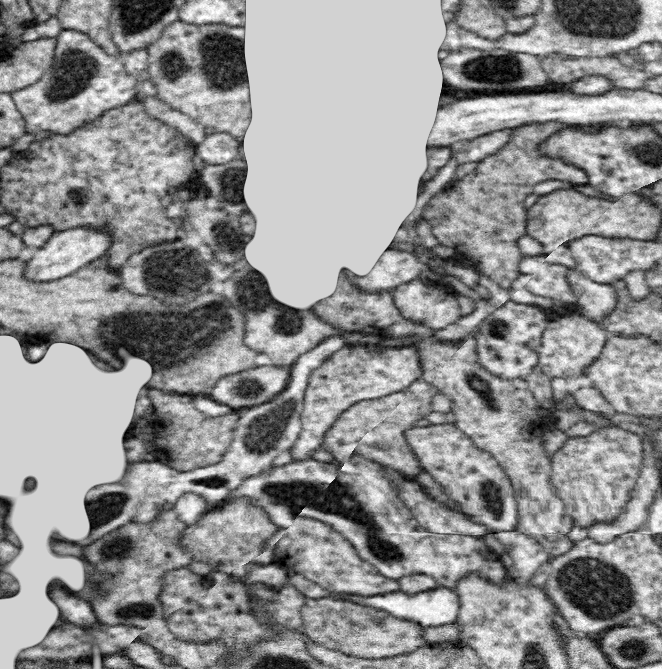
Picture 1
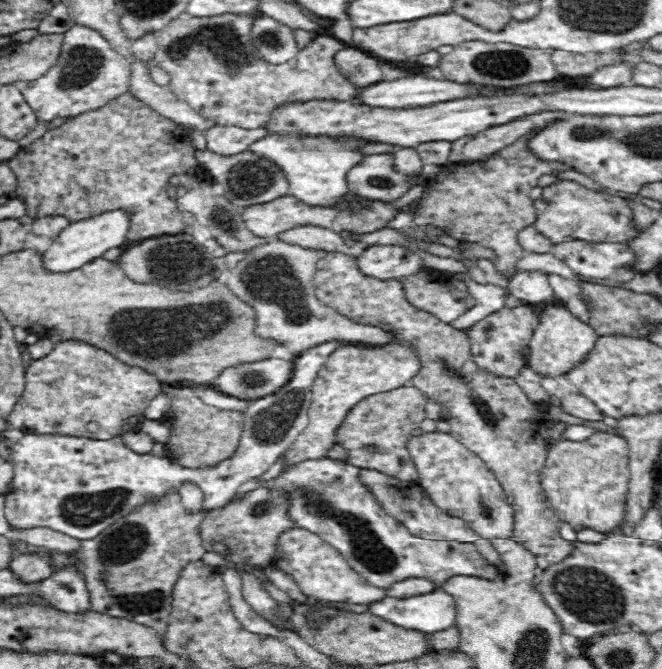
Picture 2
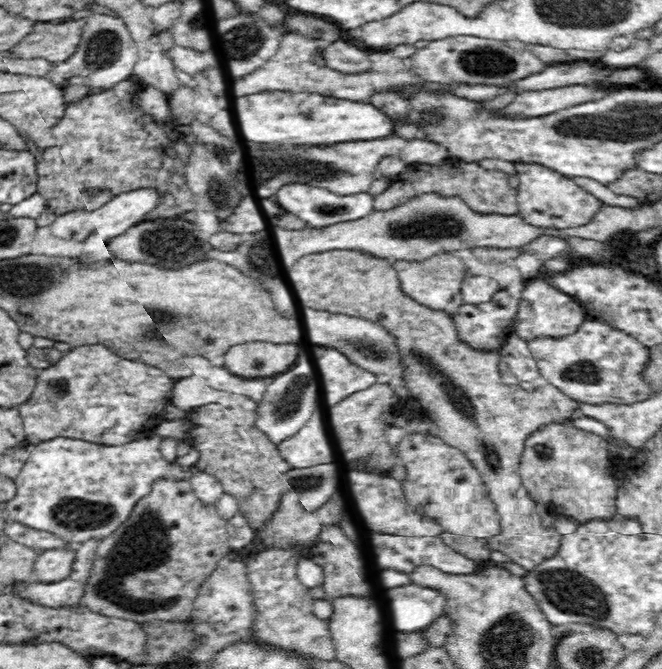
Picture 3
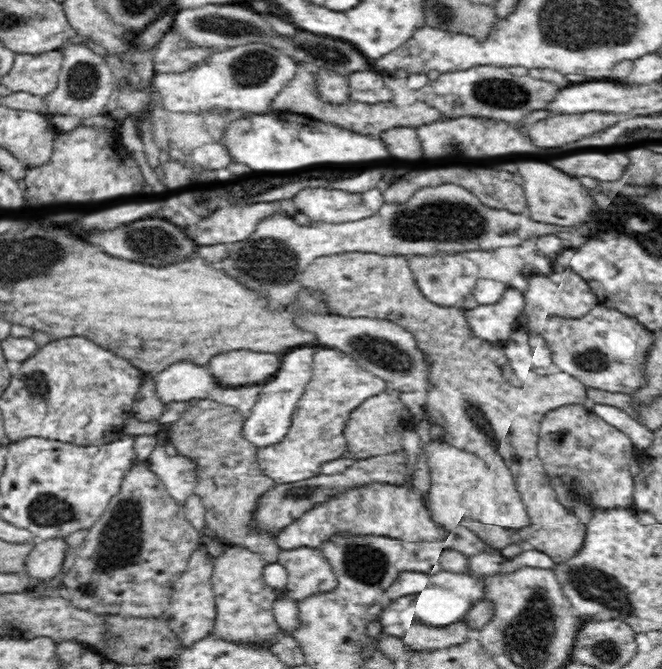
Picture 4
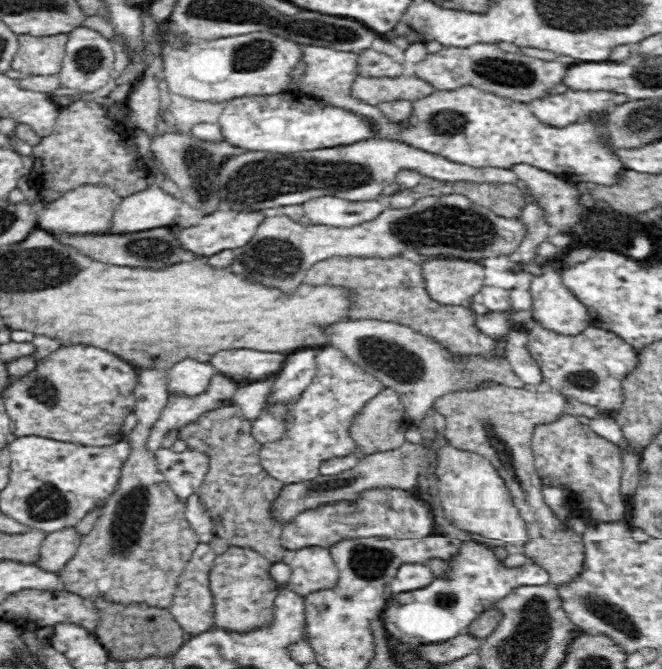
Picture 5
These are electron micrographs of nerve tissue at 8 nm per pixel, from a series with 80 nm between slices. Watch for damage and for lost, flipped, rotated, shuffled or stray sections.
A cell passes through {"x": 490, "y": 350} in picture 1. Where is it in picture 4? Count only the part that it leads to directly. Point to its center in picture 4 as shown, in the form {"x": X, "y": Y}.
{"x": 495, "y": 324}

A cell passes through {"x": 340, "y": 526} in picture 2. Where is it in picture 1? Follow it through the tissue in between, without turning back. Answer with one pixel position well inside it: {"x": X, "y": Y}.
{"x": 340, "y": 488}

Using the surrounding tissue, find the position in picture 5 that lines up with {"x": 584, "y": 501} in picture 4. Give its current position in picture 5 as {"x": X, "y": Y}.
{"x": 580, "y": 517}

